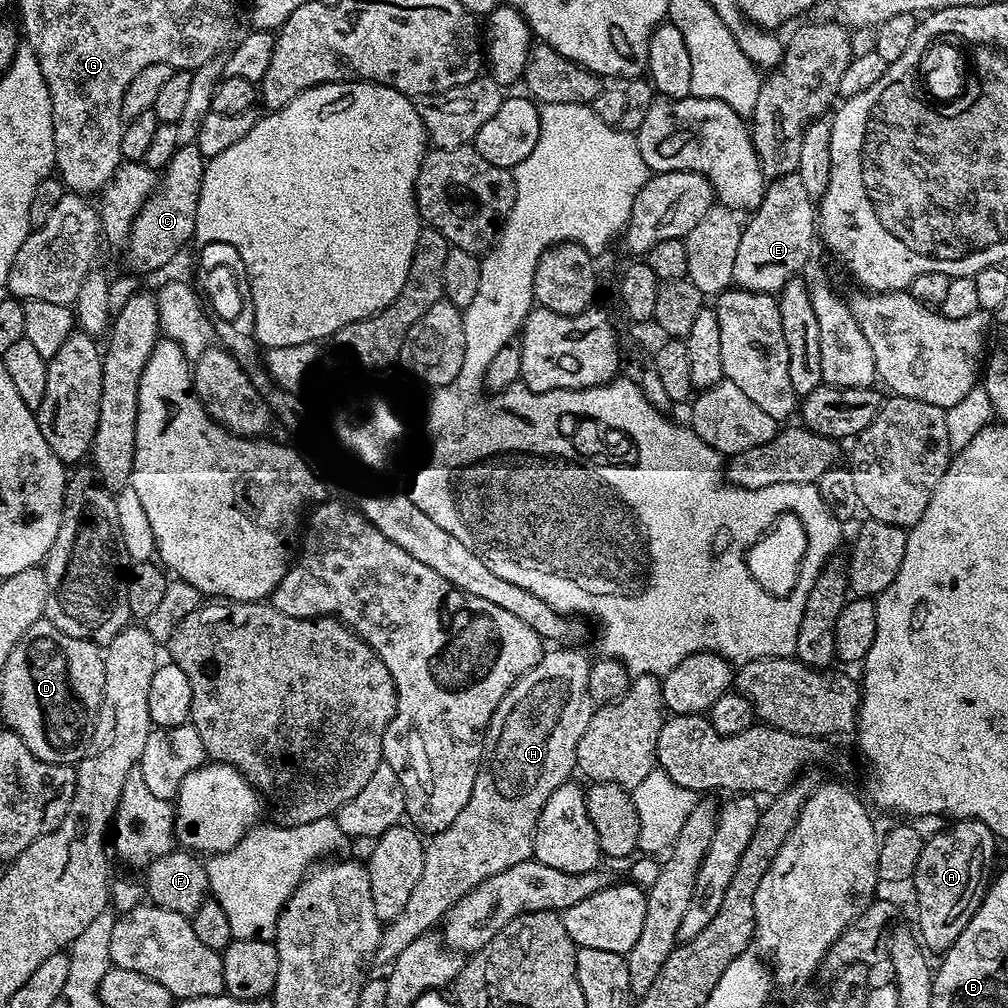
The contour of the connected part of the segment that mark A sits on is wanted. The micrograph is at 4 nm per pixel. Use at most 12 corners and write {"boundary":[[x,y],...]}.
{"boundary":[[956,820],[925,839],[918,936],[947,952],[984,901],[998,838]]}

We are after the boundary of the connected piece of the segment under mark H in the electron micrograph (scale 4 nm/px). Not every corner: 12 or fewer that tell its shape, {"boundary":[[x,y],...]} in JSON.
{"boundary":[[560,646],[498,702],[462,814],[435,833],[384,966],[533,859],[594,705]]}

